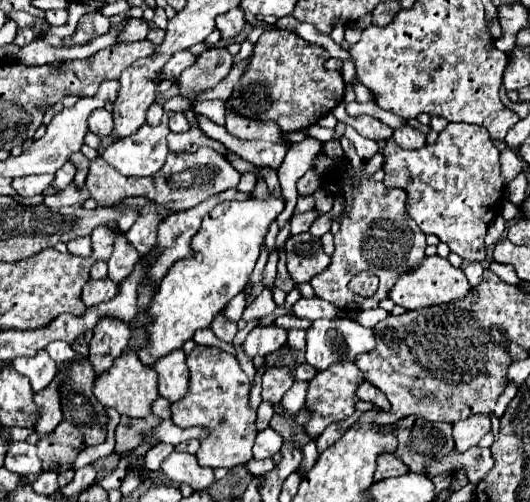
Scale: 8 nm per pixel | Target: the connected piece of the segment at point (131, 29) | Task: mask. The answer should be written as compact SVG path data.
M135 18L119 32L117 42L137 42L147 38L147 32L149 32L149 24L143 18Z

